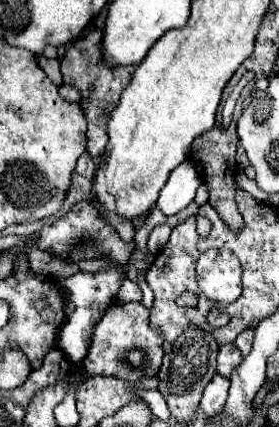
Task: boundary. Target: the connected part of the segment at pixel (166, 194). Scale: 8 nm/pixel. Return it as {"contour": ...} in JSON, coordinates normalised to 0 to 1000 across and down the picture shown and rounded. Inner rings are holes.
{"contour":[[[663,375],[613,403],[613,412],[563,468],[563,487],[577,487],[599,506],[649,496],[699,468],[699,450],[720,436],[720,426],[728,422],[720,422],[699,384],[685,375]]]}

